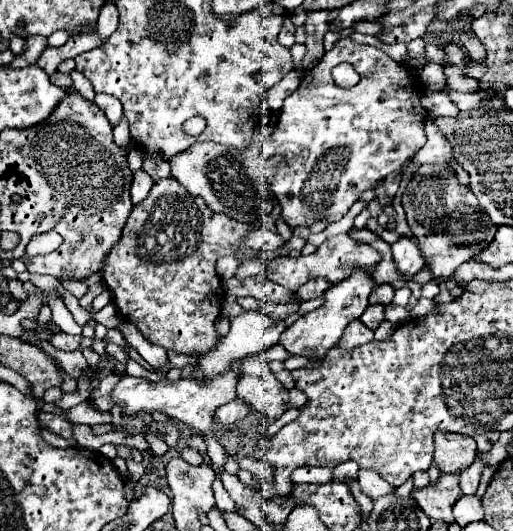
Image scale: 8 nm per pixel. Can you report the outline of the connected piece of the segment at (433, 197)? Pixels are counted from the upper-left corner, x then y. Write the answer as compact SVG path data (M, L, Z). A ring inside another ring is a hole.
M422 165L408 181L402 193L402 205L406 209L408 225L418 239L422 257L436 279L450 279L462 263L476 257L494 239L496 225L492 225L480 209L476 195L470 193L470 187L460 185L452 173L440 167Z

